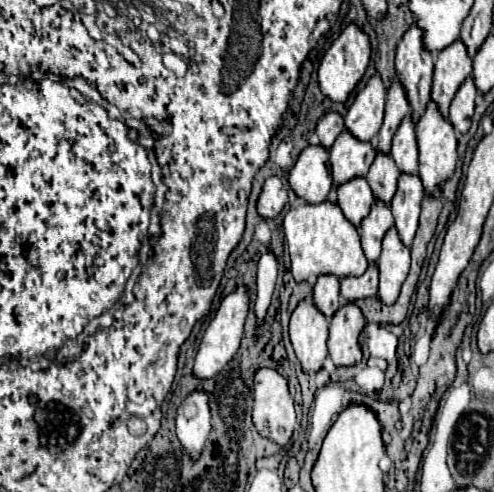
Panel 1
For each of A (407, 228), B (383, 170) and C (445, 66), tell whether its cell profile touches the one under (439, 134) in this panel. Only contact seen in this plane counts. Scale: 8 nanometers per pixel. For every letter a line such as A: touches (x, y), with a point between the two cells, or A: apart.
A: touches (422, 183)
B: apart
C: touches (437, 109)

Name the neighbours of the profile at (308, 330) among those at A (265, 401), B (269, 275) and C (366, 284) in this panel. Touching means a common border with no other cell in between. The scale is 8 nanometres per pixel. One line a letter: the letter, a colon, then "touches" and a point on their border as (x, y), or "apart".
A: apart
B: apart
C: apart

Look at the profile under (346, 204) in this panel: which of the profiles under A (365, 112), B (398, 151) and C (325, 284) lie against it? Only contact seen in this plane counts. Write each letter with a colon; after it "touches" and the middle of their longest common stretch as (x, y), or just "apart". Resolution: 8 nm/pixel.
A: apart
B: apart
C: apart

